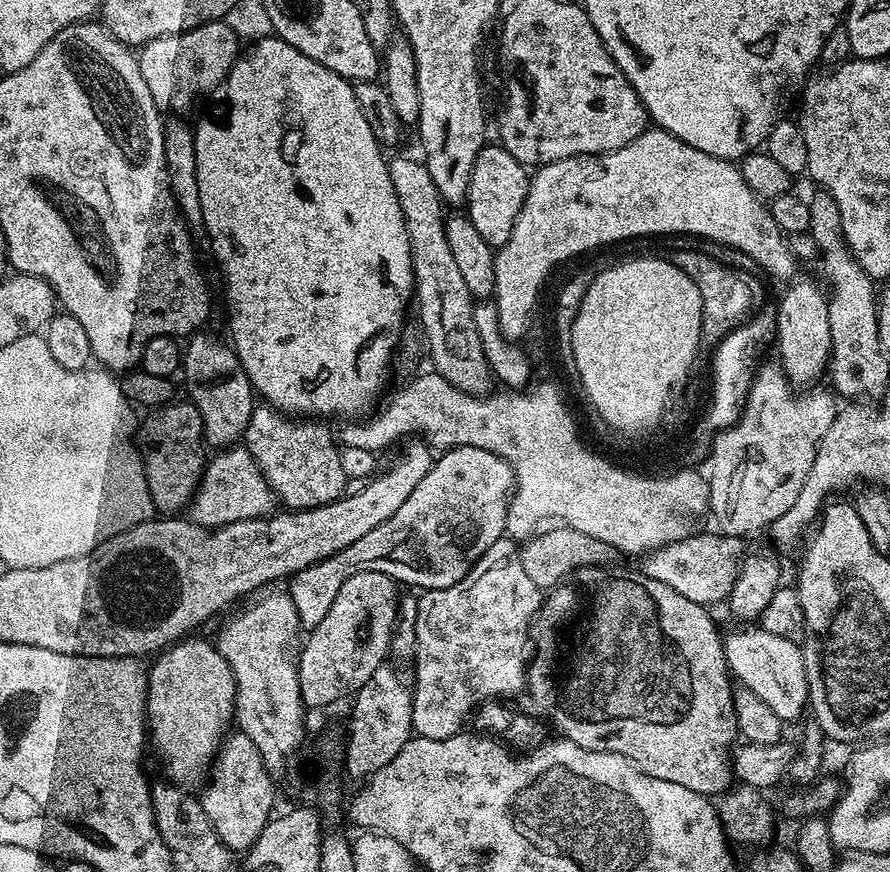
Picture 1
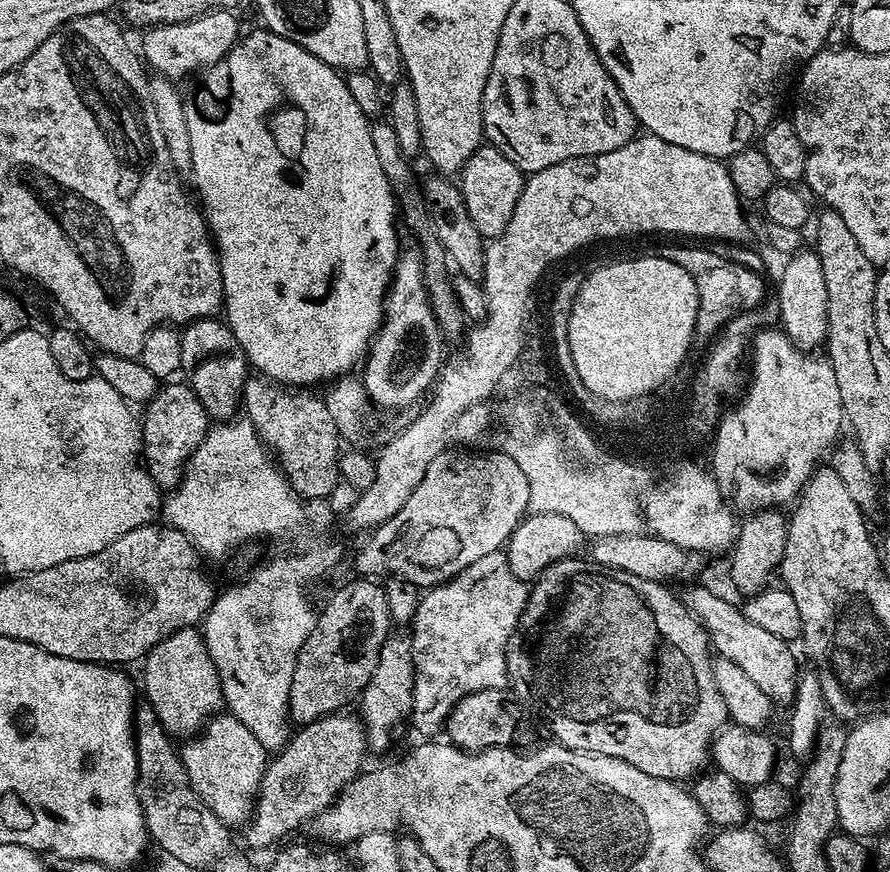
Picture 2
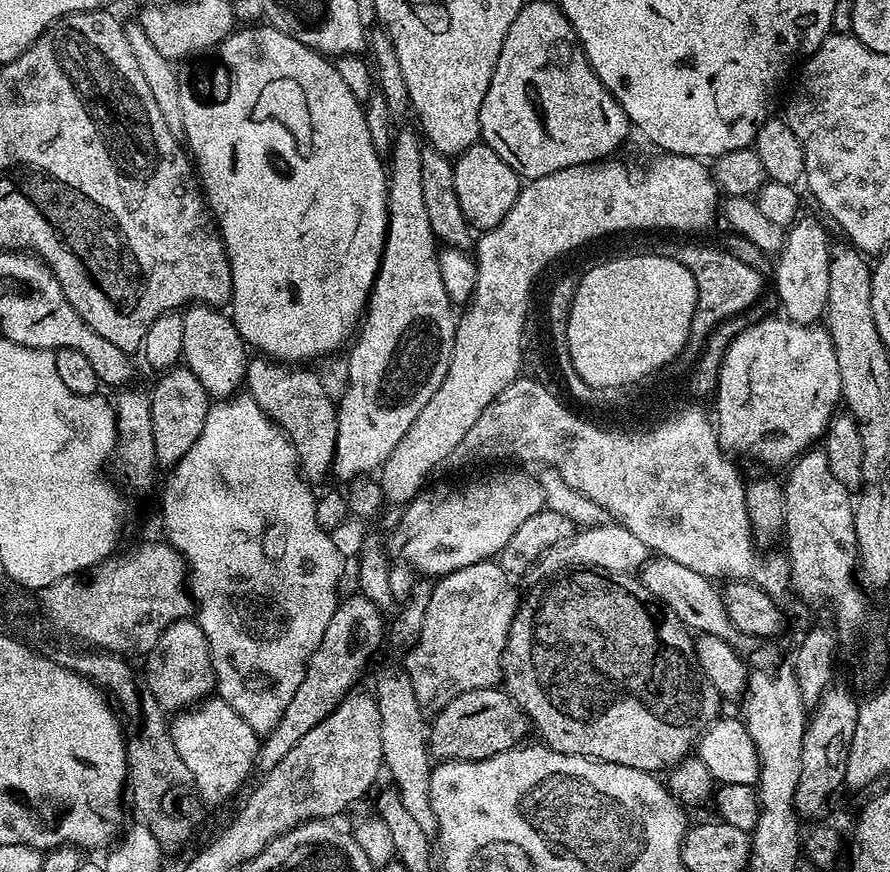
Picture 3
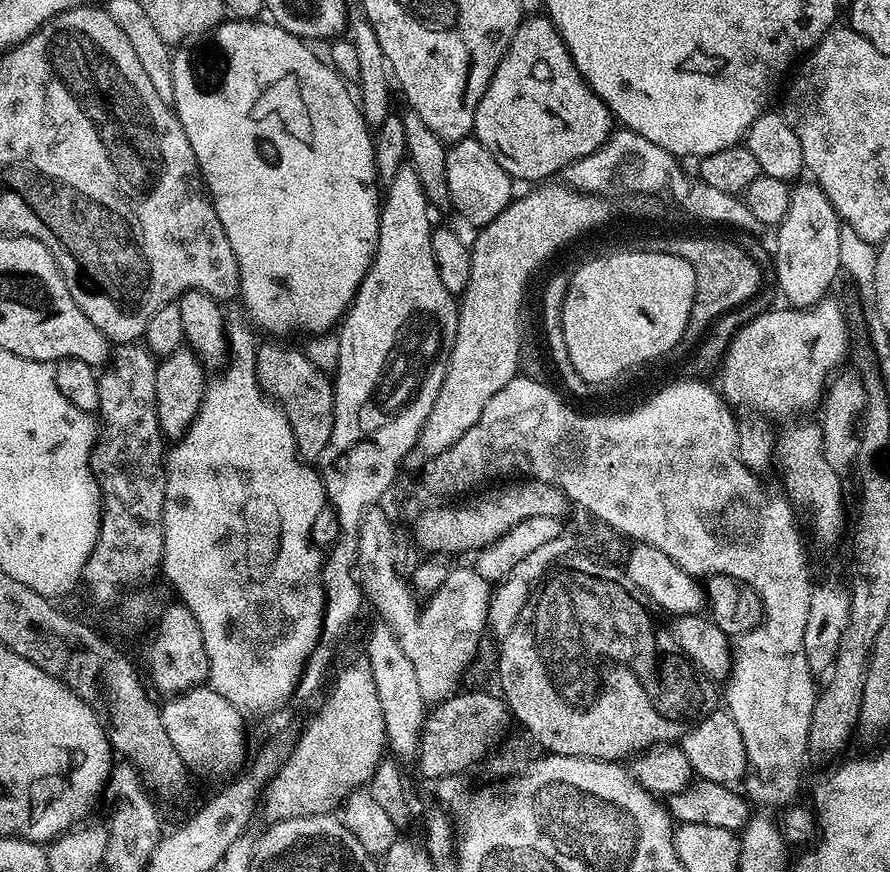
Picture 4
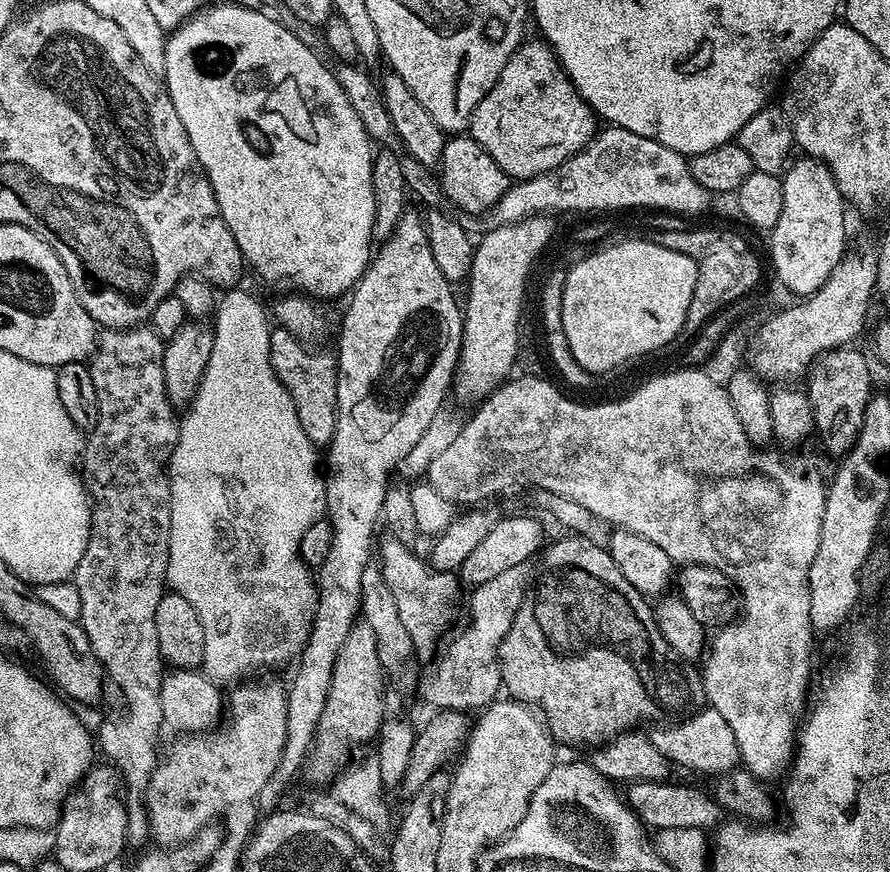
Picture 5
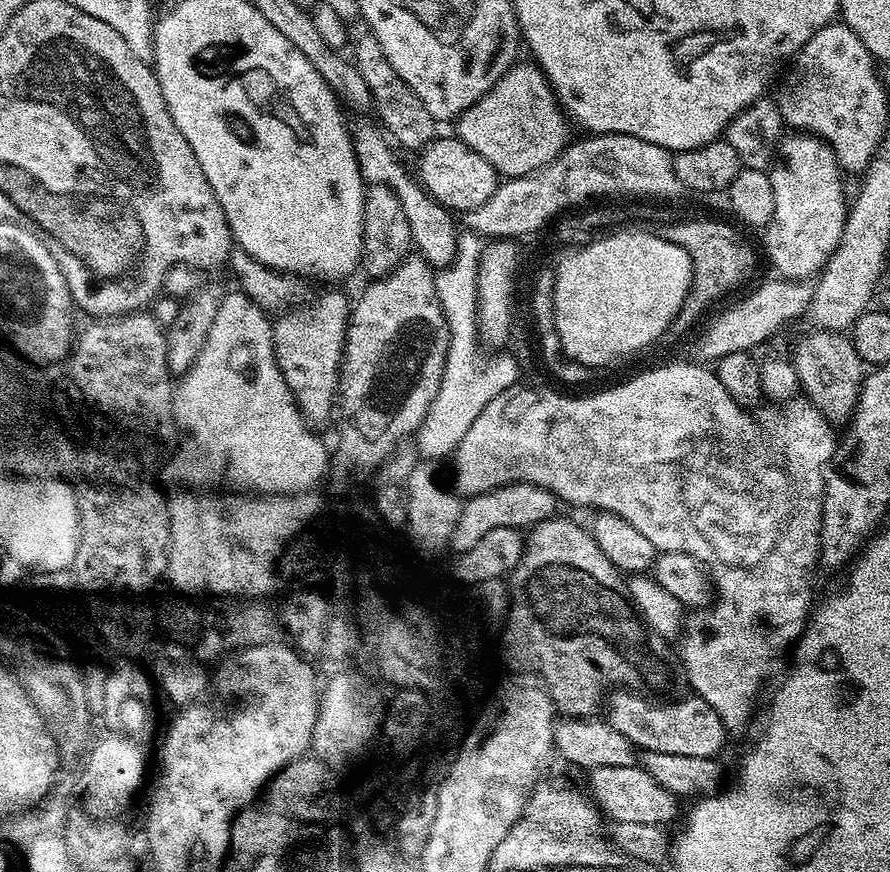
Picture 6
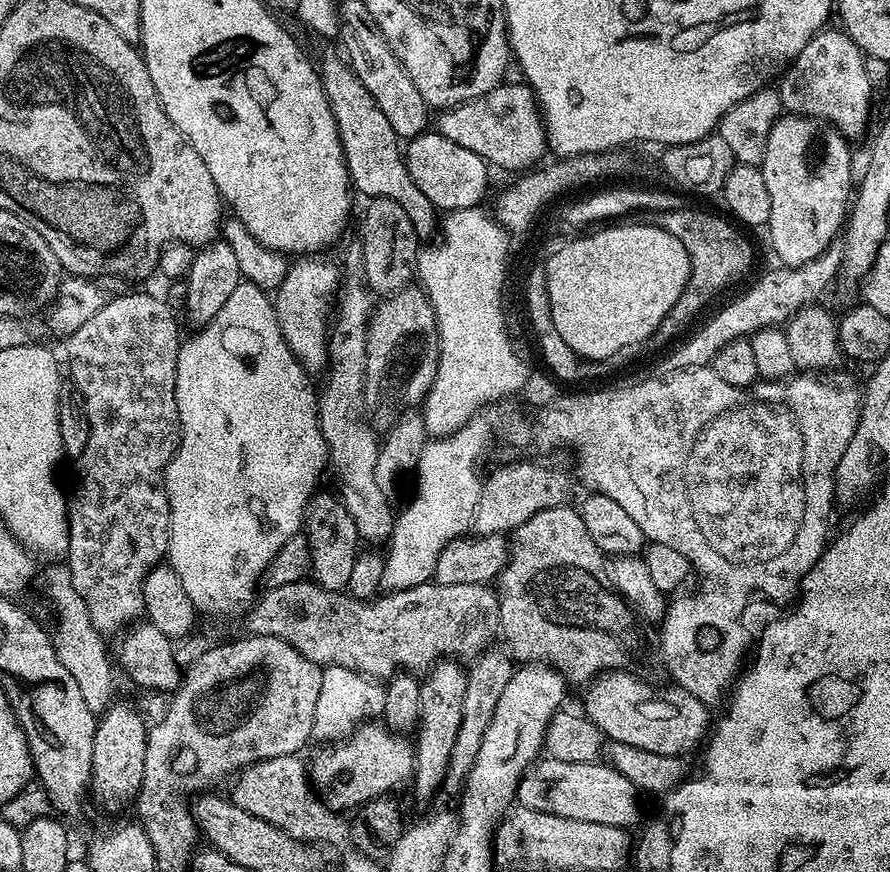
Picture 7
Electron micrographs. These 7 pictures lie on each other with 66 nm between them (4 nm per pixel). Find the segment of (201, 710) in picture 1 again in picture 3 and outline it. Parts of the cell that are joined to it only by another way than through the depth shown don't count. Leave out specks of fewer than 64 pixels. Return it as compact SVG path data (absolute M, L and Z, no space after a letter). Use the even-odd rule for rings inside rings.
M195 619L176 620L158 638L146 657L148 676L146 683L154 698L164 707L165 713L175 714L200 703L215 689L216 675L208 653L206 634L202 634Z

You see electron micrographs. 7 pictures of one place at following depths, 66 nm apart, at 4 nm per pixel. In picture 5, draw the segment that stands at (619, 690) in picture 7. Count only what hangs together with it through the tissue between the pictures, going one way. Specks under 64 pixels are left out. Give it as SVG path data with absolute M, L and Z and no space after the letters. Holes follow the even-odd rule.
M705 706L683 717L679 722L668 722L653 728L656 729L650 732L652 744L673 765L681 764L694 772L719 774L729 772L741 763L738 742L734 742L734 730L730 730L726 718L722 718L722 714L718 714L718 710L711 706Z

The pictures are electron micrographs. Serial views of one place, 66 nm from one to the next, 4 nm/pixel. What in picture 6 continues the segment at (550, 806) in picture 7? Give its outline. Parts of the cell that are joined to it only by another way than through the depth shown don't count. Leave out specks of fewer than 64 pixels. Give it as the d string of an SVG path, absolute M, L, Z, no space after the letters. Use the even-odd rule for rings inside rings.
M604 766L602 768L591 769L587 773L588 788L591 799L597 808L609 821L616 824L625 824L626 822L638 822L638 826L661 826L671 825L671 820L680 812L681 801L670 790L666 790L666 786L658 786L658 782L654 782L654 778L650 778L648 772L645 772L640 766Z

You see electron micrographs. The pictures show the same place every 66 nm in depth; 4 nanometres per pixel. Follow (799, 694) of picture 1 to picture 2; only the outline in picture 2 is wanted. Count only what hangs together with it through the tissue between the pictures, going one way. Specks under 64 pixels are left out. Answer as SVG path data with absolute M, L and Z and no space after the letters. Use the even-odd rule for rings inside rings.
M692 588L688 593L683 593L682 599L707 632L716 656L730 658L730 662L736 663L757 684L762 694L769 696L773 702L788 702L793 699L798 669L796 670L796 656L792 653L793 645L789 641L757 626L744 616L739 607L735 608L730 601L715 596L708 588Z

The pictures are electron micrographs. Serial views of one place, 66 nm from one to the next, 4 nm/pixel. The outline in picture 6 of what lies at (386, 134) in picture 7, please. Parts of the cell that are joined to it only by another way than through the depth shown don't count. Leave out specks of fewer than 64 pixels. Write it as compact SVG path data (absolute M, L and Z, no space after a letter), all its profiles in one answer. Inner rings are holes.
M375 119L372 120L360 120L357 124L353 123L350 128L360 172L368 184L383 182L392 187L402 201L402 210L406 210L406 222L410 222L410 234L415 251L435 269L444 269L454 262L458 250L461 233L458 231L457 217L449 209L443 208L413 173L411 176L404 169L403 162L396 157L397 149L393 141L386 135L384 128Z

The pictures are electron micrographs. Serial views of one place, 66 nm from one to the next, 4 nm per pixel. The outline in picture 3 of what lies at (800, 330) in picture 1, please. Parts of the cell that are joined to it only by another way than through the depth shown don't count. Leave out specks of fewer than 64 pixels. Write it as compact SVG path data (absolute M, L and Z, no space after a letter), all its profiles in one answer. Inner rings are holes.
M806 216L797 219L796 223L787 229L784 248L779 252L774 264L774 289L780 299L780 308L783 315L795 324L817 323L825 315L830 294L832 250L828 232L814 217Z

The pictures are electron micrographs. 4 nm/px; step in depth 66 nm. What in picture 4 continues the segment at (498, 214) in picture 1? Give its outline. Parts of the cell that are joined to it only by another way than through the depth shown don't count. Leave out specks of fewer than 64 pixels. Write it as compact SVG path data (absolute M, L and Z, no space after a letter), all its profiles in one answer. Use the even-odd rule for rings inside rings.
M475 138L455 141L449 147L446 158L446 186L448 187L447 203L456 207L456 212L468 224L483 226L494 222L502 210L506 210L514 199L514 181L512 176L482 146L482 142Z

